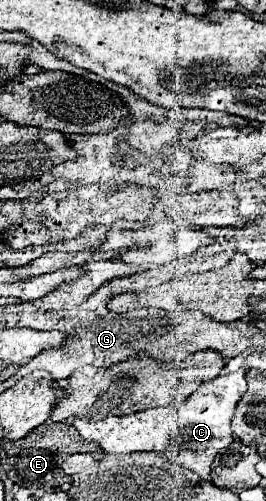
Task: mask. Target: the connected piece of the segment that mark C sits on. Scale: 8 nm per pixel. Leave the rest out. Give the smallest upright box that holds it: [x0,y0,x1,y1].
[73,370,247,480]

